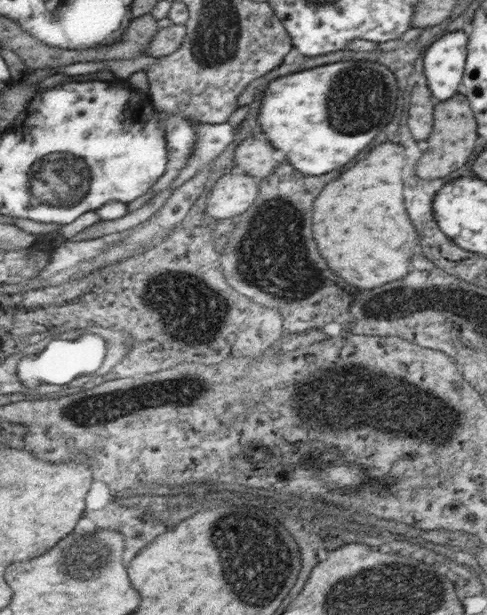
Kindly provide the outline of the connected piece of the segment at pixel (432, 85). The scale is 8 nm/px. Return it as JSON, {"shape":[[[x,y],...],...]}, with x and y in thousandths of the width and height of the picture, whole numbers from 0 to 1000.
{"shape":[[[943,49],[901,59],[869,86],[867,120],[873,124],[877,145],[901,166],[922,161],[943,141],[957,99],[957,55],[955,50]]]}

